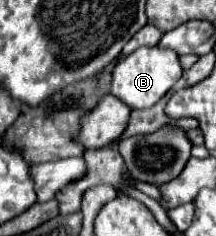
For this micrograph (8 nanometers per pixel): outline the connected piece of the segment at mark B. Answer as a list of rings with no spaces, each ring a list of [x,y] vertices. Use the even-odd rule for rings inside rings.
[[[141,47],[125,55],[113,69],[111,75],[111,95],[121,99],[131,109],[149,109],[153,107],[181,77],[183,69],[179,65],[179,55],[171,49],[159,47]]]

